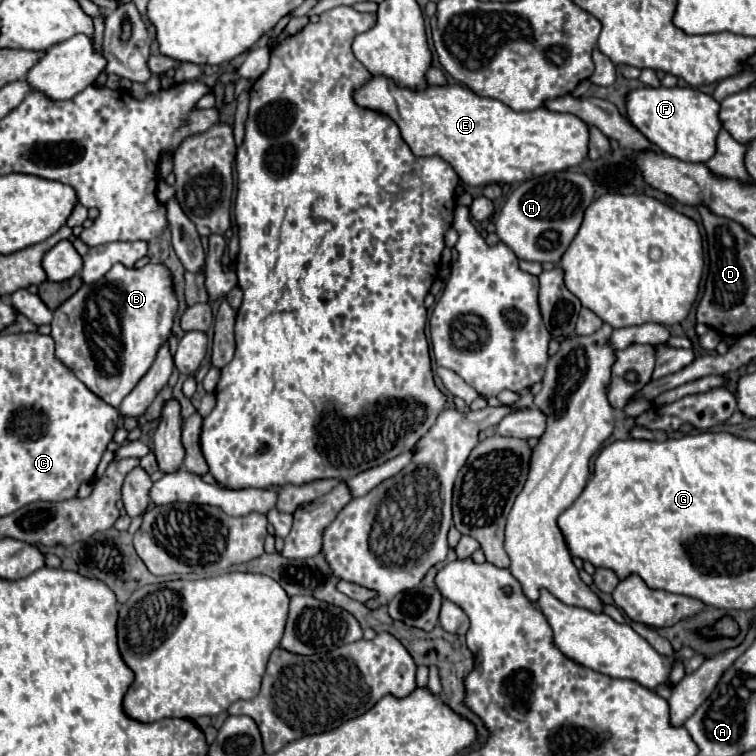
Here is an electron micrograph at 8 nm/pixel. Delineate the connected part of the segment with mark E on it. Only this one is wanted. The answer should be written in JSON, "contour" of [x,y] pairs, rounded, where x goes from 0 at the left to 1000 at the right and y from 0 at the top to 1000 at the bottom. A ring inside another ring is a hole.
{"contour":[[[500,99],[468,120],[468,134],[479,144],[513,152],[529,168],[532,184],[548,205],[577,205],[587,210],[622,247],[690,242],[701,234],[759,221],[778,202],[778,165],[767,155],[733,149],[720,142],[680,147],[664,134],[632,128],[611,112],[542,118]]]}

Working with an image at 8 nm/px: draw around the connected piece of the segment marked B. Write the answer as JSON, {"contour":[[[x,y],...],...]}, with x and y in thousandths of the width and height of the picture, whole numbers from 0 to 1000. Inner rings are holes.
{"contour":[[[151,351],[135,372],[124,377],[108,377],[90,398],[85,398],[69,422],[69,446],[74,451],[74,472],[101,493],[101,499],[135,530],[159,538],[164,525],[180,512],[201,483],[209,459],[225,446],[225,433],[230,414],[235,409],[228,369],[217,351],[190,351],[188,356],[167,356],[164,351]]]}

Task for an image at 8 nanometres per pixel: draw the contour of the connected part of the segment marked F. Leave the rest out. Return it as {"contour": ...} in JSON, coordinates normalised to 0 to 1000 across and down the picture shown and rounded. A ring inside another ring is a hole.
{"contour":[[[915,115],[836,118],[828,126],[828,155],[873,200],[910,216],[934,216],[944,205],[944,181],[955,168],[944,128]]]}

